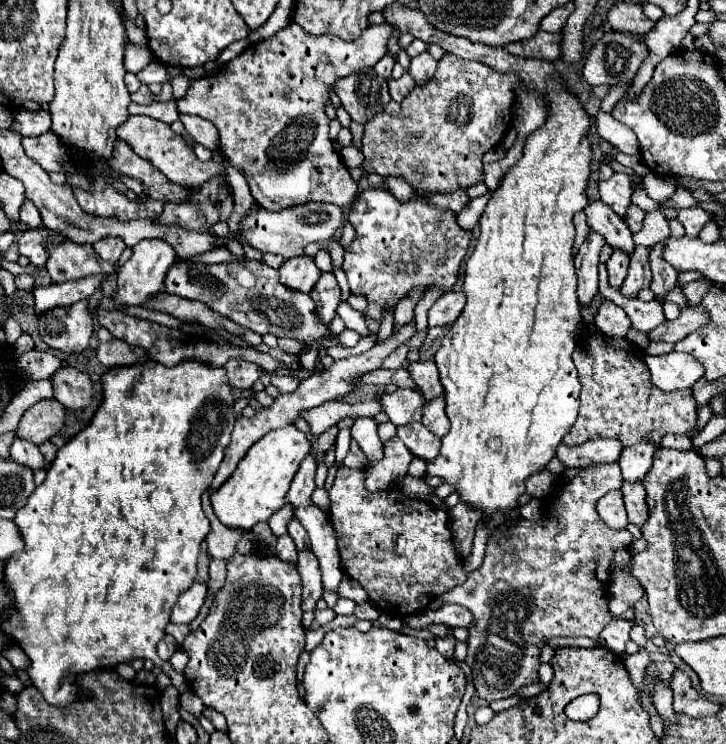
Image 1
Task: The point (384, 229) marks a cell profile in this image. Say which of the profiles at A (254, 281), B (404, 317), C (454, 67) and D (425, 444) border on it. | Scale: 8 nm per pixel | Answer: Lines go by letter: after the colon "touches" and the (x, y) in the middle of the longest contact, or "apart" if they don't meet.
A: apart
B: touches (406, 298)
C: touches (422, 190)
D: apart

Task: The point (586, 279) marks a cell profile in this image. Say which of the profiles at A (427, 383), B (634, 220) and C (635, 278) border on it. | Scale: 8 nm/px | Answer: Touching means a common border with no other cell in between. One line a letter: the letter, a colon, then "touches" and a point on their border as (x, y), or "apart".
A: apart
B: apart
C: apart

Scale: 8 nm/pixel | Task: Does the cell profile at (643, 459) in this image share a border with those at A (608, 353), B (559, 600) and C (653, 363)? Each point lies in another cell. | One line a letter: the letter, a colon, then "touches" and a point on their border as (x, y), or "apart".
A: touches (640, 441)
B: touches (621, 471)
C: apart

